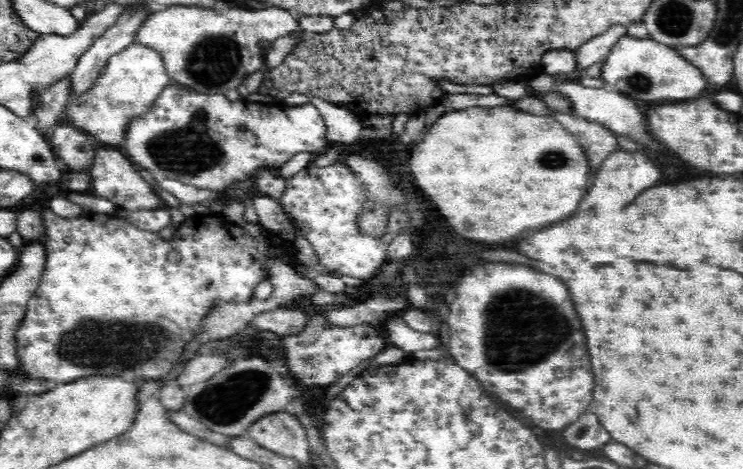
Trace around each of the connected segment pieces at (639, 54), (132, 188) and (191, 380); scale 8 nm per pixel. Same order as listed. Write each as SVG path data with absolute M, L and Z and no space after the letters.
M626 34L618 39L605 58L600 78L606 87L618 90L634 100L688 100L704 96L704 88L710 82L706 82L707 78L696 65L684 60L676 50L678 48L660 44L651 37L640 38Z
M102 144L94 145L93 149L95 157L88 170L91 176L90 190L94 196L112 201L116 206L115 215L120 211L154 210L166 206L157 195L156 189L140 177L138 167L128 156L124 156L118 149L104 148Z
M225 352L218 354L196 355L185 364L184 370L177 376L177 384L182 388L204 382L224 370L233 361L227 358Z

